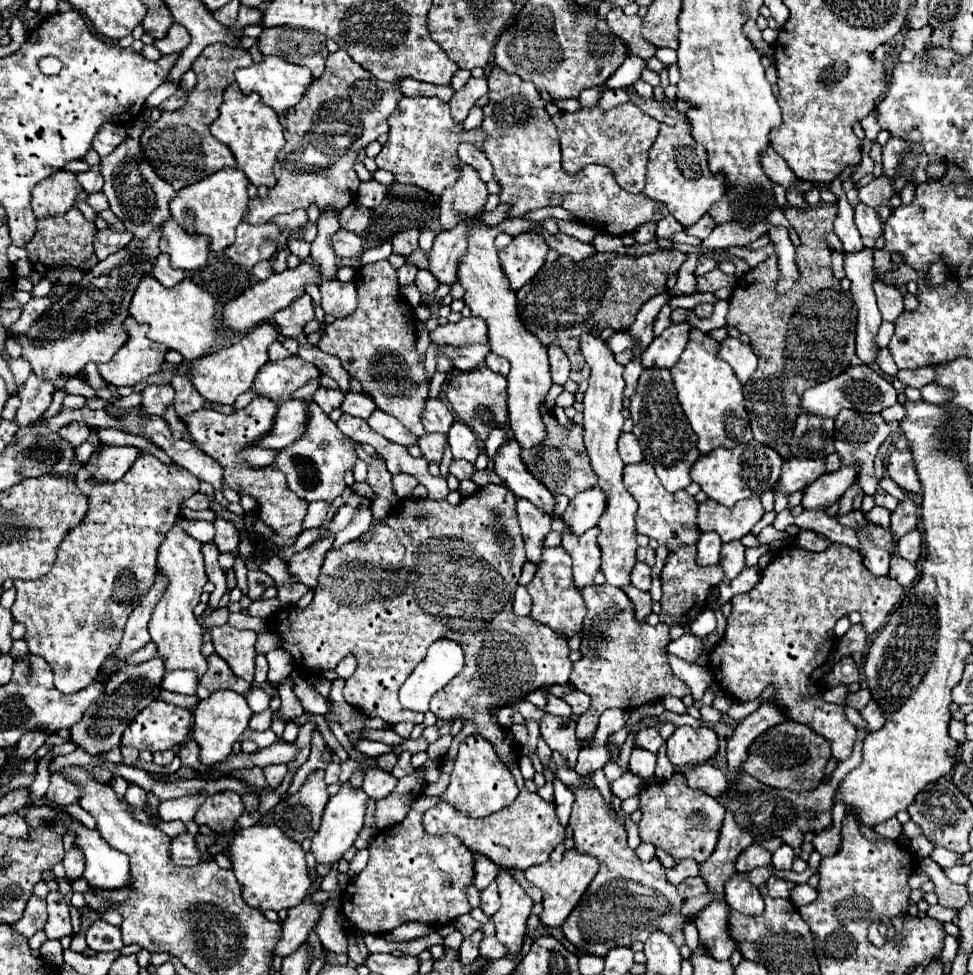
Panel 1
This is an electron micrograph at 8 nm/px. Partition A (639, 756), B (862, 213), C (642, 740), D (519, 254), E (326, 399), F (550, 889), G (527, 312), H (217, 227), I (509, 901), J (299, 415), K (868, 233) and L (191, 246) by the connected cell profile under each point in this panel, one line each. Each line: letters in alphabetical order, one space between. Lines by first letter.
A
B K
C
D
E
F
G
H
I
J
L

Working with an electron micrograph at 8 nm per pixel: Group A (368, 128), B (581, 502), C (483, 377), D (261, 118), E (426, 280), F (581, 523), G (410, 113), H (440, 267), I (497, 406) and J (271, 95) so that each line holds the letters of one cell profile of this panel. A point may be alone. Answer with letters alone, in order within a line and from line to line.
A
B F
C I
D
E
G
H
J

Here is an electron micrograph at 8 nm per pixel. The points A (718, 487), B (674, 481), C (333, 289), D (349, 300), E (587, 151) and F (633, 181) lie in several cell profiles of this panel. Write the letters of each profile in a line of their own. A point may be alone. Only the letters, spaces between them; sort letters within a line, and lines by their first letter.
A
B
C D
E F

